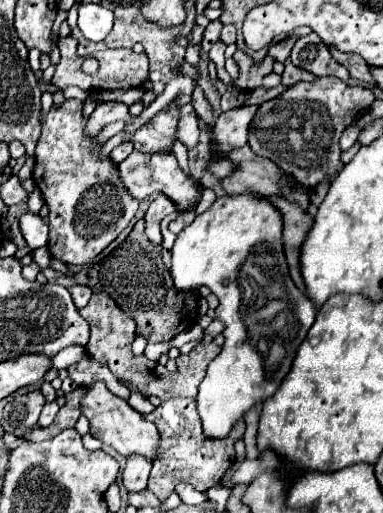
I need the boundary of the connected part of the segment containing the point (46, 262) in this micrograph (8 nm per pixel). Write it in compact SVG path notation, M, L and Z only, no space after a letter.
M45 246L38 248L32 251L32 253L33 253L33 261L40 266L41 270L51 267L50 266L51 254L48 250L48 247Z

